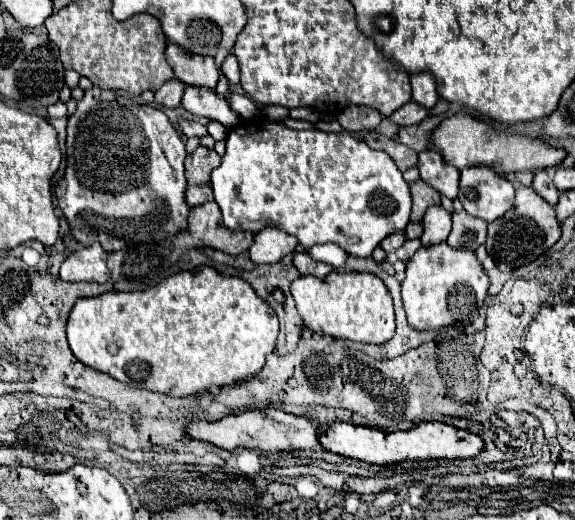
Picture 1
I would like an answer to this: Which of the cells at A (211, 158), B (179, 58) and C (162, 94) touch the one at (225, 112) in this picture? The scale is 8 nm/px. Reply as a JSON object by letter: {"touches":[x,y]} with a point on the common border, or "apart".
{"A":"apart","B":{"touches":[199,87]},"C":{"touches":[182,94]}}

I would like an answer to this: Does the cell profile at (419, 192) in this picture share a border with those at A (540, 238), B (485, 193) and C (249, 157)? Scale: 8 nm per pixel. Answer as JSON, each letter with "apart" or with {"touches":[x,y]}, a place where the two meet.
{"A":"apart","B":"apart","C":{"touches":[411,202]}}

